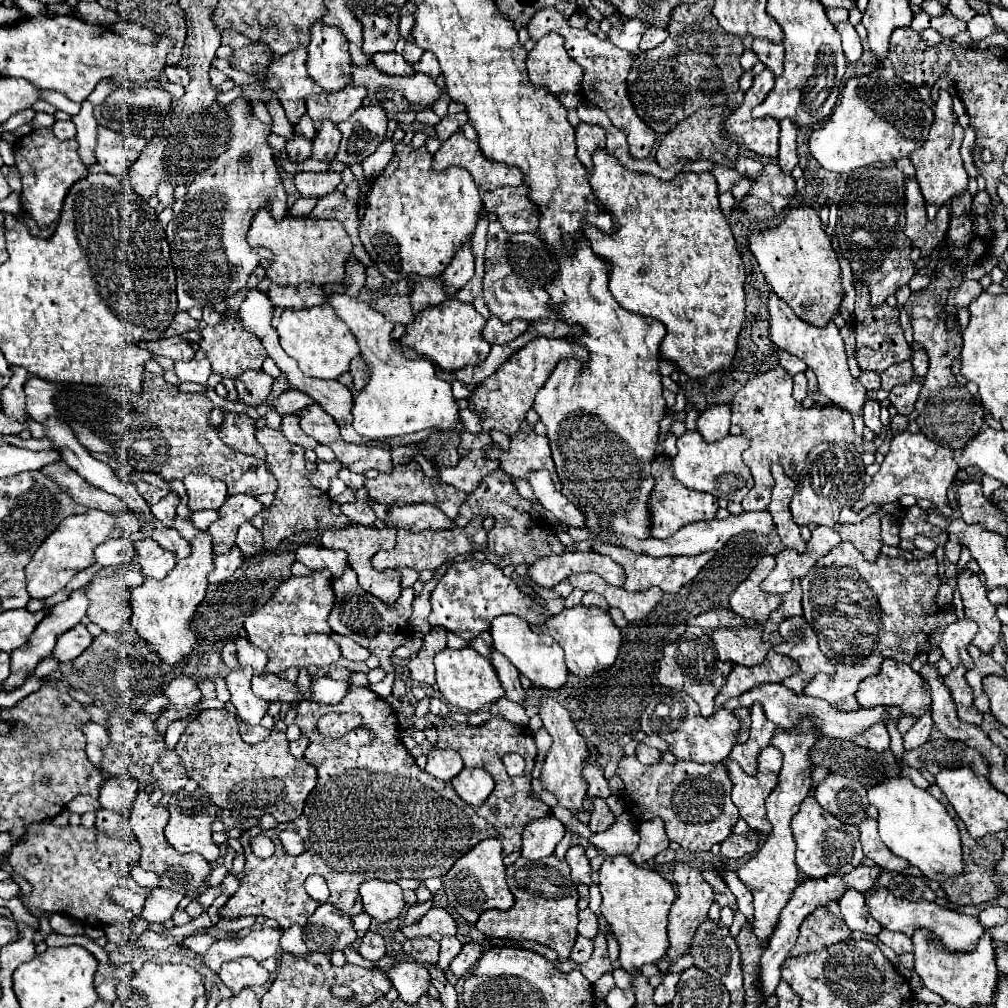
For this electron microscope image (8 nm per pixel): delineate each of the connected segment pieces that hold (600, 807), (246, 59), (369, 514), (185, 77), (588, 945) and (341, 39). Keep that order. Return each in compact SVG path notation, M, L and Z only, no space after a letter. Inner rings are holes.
M593 799L593 811L591 811L591 821L589 821L589 829L593 833L601 833L605 829L609 829L615 823L615 815L609 809L605 799Z
M257 41L257 43L251 43L247 47L235 49L233 55L229 57L229 63L233 69L239 69L239 71L261 73L269 67L269 63L271 63L269 57L271 57L269 47L261 41Z
M363 486L356 493L356 499L353 503L343 503L341 513L349 517L351 523L361 523L361 525L373 525L375 523L375 513L369 505L368 490Z
M165 67L165 75L167 75L169 81L179 83L179 85L183 85L183 87L191 81L187 69L183 69L183 67Z
M579 935L573 949L571 949L571 961L583 963L583 961L587 961L591 957L591 953L593 953L593 941Z
M315 23L311 27L307 51L307 71L323 91L335 93L347 87L353 63L349 57L349 43L337 27Z

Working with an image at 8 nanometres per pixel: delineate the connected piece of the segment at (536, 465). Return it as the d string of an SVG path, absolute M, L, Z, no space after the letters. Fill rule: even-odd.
M521 431L511 437L511 447L501 451L499 447L487 449L487 457L499 461L499 467L515 479L527 479L531 471L547 469L557 479L553 459L549 447L549 439L545 435Z

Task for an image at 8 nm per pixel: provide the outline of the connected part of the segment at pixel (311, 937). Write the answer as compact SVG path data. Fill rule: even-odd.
M323 903L303 927L303 941L309 951L331 955L349 947L355 939L351 917L329 903Z

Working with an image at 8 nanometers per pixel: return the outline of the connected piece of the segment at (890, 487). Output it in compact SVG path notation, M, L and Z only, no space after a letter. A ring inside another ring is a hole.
M903 431L891 439L891 449L885 455L885 461L881 463L881 469L873 475L871 483L865 487L859 505L855 505L855 511L861 511L867 505L885 505L885 503L895 503L903 495L913 495L917 499L929 499L941 513L943 517L951 515L951 507L947 503L947 489L955 479L957 473L957 463L955 463L957 451L937 445L931 439L927 439L923 433L909 433Z

